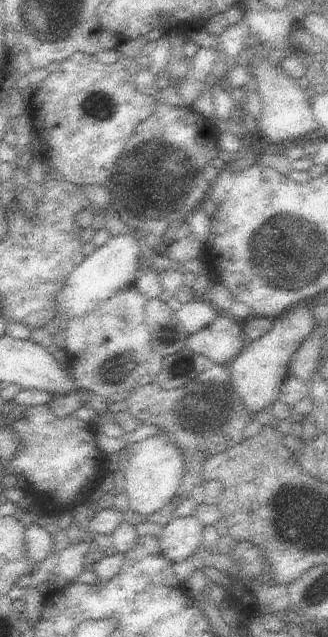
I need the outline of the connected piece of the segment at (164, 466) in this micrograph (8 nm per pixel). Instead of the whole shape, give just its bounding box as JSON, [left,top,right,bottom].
[122,434,184,515]

